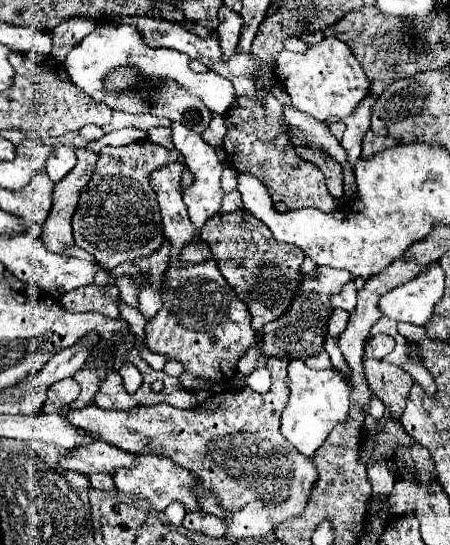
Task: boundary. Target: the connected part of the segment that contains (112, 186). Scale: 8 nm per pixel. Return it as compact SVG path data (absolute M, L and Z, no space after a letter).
M146 139L126 147L104 147L90 183L80 193L80 203L72 219L74 243L92 253L108 271L118 267L122 261L134 261L158 251L162 247L162 221L148 175L156 167L176 159L182 159L180 151L168 151Z

